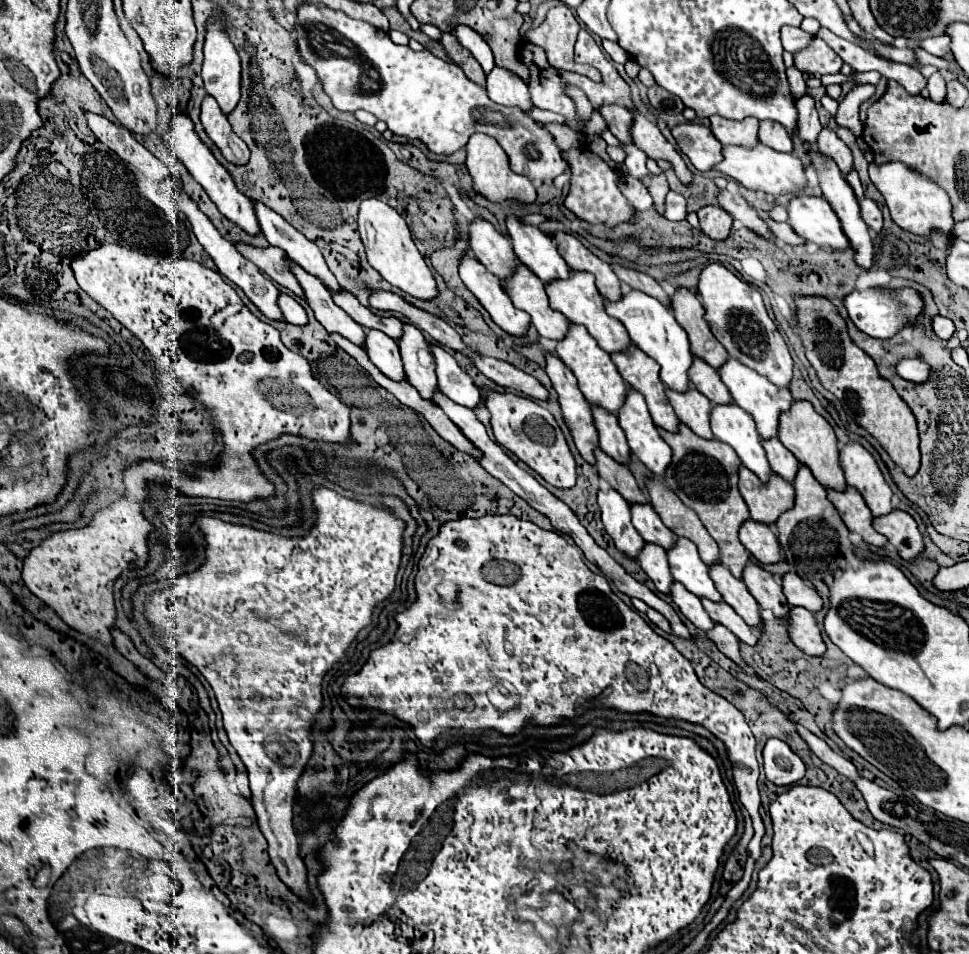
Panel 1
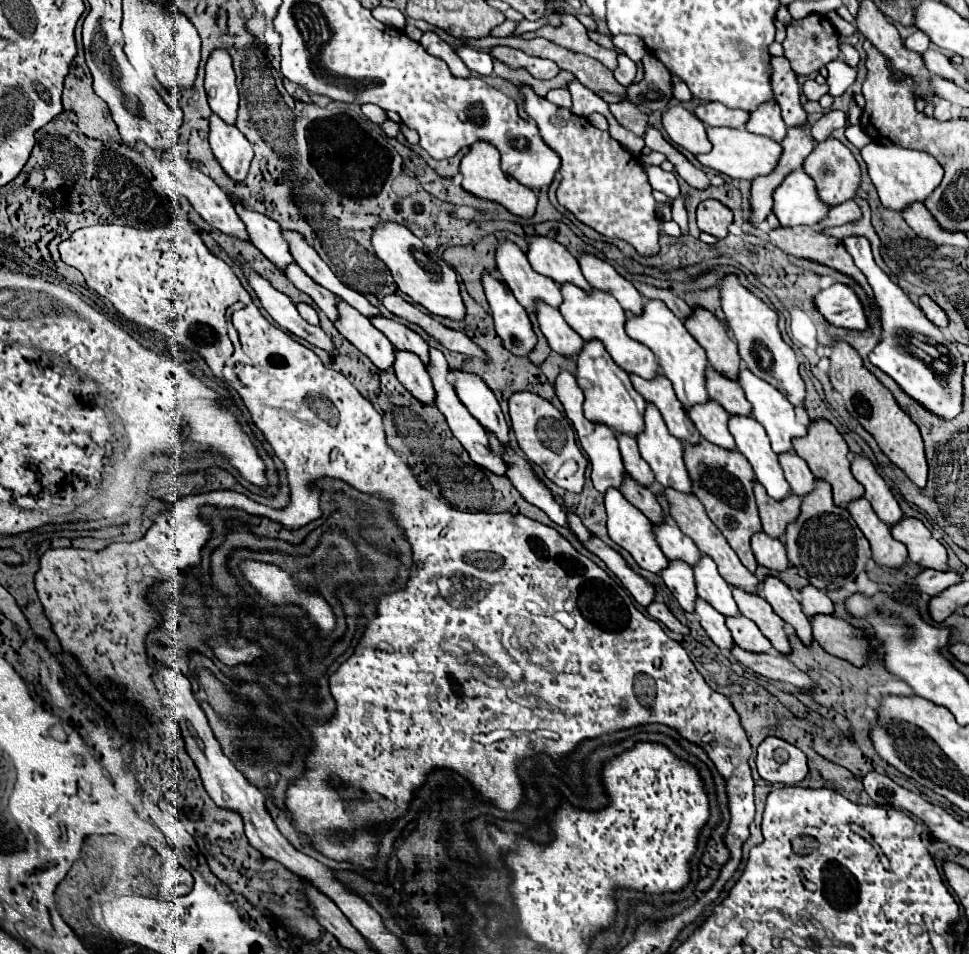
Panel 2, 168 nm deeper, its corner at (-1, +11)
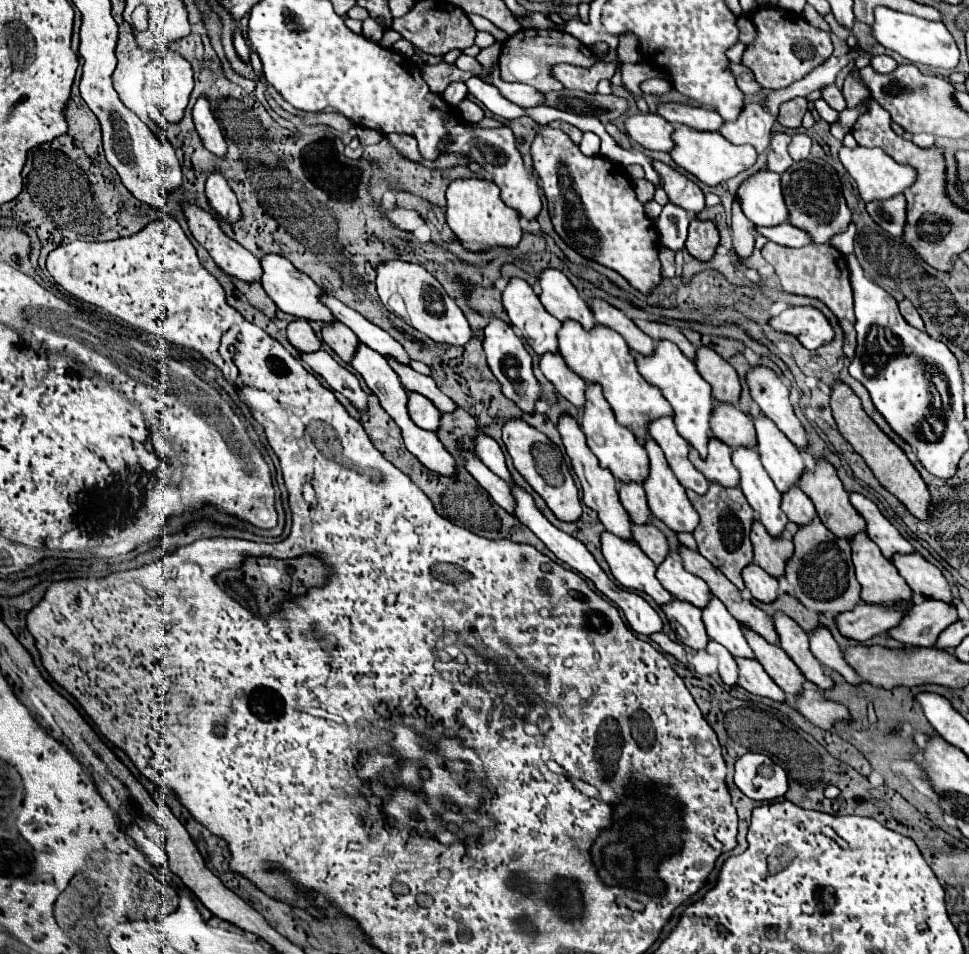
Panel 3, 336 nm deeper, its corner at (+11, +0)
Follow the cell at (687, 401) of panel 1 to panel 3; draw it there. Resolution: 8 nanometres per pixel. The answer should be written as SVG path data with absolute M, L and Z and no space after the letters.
M716 437L708 439L708 455L700 457L700 453L690 447L690 461L694 467L708 479L722 483L724 487L736 487L738 485L738 471L732 465L732 449L722 443Z

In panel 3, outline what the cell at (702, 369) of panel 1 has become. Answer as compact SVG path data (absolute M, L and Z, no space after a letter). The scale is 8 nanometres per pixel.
M714 401L714 405L716 407L710 415L710 427L714 437L718 437L724 443L730 443L730 447L754 447L756 431L752 427L752 419L730 403Z

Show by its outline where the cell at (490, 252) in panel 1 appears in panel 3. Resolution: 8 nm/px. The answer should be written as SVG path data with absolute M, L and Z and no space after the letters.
M510 277L502 293L502 303L512 325L522 331L524 339L538 355L546 351L558 351L556 333L562 323L556 317L548 315L548 311L524 279Z

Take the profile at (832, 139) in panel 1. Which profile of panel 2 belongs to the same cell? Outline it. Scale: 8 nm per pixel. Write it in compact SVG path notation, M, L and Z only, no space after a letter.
M826 138L824 142L818 142L816 148L804 160L802 168L814 180L818 196L830 208L836 204L842 204L844 200L854 200L854 196L860 188L860 166L858 166L856 158L852 156L852 152L836 138Z

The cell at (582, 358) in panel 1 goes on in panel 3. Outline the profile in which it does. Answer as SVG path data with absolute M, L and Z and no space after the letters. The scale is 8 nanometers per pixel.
M588 383L586 385L586 403L584 403L578 417L580 417L582 431L588 439L588 447L598 457L602 467L610 469L616 479L636 481L636 483L642 483L642 479L646 479L646 475L648 475L648 455L646 455L644 447L634 439L634 433L628 427L624 427L616 421L616 415L612 411L612 407L608 407L608 401L604 399L602 387L598 383Z

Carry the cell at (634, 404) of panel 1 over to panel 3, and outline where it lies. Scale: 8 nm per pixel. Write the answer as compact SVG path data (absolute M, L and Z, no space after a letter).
M648 439L644 443L644 449L648 453L648 459L650 459L650 473L648 477L644 479L644 491L648 495L648 505L650 505L650 511L660 519L664 521L672 531L694 531L696 523L698 523L698 513L696 509L692 507L690 499L686 497L686 491L684 487L680 487L680 481L676 479L676 475L672 475L672 469L668 467L666 459L664 459L664 453L660 451L660 447L656 445L654 439Z

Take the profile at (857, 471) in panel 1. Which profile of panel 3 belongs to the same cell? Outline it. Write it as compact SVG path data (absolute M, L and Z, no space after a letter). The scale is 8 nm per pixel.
M850 493L850 501L852 501L854 509L864 517L868 537L880 547L880 551L888 559L892 559L894 553L910 553L910 551L914 551L910 541L906 541L900 535L900 531L880 513L876 503L866 499L862 493Z

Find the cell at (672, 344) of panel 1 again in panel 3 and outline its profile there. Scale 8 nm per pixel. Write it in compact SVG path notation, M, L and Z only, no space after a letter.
M666 339L654 341L656 347L652 351L652 355L640 355L634 353L638 371L644 375L644 379L648 379L648 383L660 387L664 399L672 405L674 409L674 423L678 433L700 451L700 455L706 455L706 443L712 437L708 419L710 419L710 411L712 411L712 393L710 393L710 385L702 379L702 375L698 373L696 365L672 343Z

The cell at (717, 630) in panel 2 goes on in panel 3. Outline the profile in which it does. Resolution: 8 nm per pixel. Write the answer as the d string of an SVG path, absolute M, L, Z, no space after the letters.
M708 639L706 651L718 659L718 673L720 673L722 681L724 681L726 685L732 685L732 687L734 687L734 685L738 683L738 681L736 681L736 679L738 679L738 667L736 667L736 661L734 661L734 657L730 655L730 651L728 651L726 647L722 647L720 643L716 643L714 639Z

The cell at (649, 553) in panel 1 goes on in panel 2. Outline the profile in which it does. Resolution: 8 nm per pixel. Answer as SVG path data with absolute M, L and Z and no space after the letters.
M676 560L676 562L670 562L660 576L668 586L668 590L674 594L674 598L678 600L678 604L682 606L682 610L694 612L698 592L696 592L696 580L692 576L692 568Z

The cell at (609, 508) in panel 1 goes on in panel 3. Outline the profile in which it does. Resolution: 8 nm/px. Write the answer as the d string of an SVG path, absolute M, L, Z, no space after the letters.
M610 531L602 533L602 555L610 565L616 581L628 589L648 593L658 605L672 599L672 595L656 579L656 565L636 545L634 539L622 539Z

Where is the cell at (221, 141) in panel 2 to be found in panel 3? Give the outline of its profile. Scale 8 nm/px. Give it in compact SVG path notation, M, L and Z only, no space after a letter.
M214 169L210 171L206 179L206 195L210 201L210 207L226 221L236 221L240 217L240 207L236 201L236 195L232 193L226 177L222 171Z

